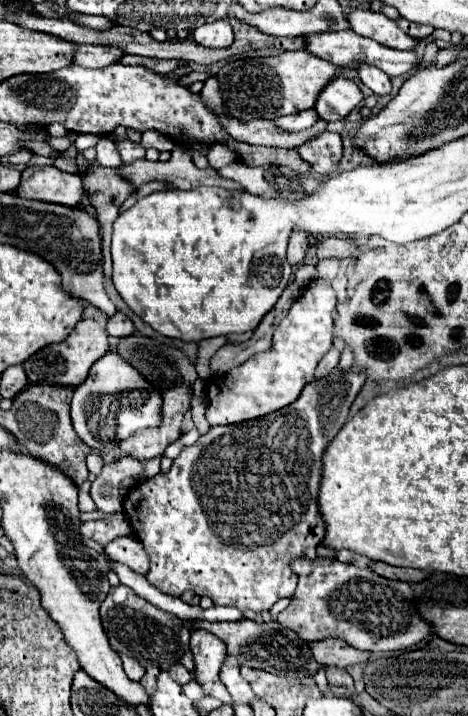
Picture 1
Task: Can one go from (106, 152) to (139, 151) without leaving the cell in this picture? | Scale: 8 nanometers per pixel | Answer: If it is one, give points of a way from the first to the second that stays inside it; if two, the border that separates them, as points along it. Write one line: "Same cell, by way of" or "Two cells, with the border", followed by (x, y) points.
Two cells, with the border (106, 136), (115, 143), (115, 146), (117, 147), (119, 154), (121, 155), (122, 163)

